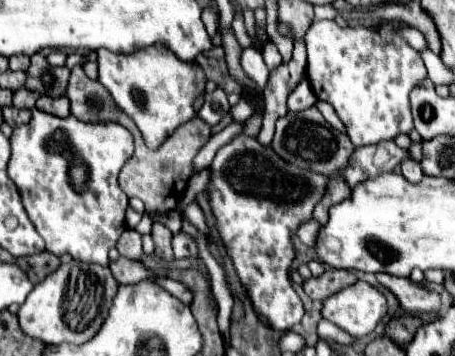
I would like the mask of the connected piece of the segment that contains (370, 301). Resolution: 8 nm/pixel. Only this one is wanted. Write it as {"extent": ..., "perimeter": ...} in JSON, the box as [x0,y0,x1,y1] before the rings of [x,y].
{"extent":[322,281,386,337],"perimeter":[[[356,281],[324,301],[322,317],[354,337],[364,337],[376,329],[386,311],[386,297],[370,283]]]}

